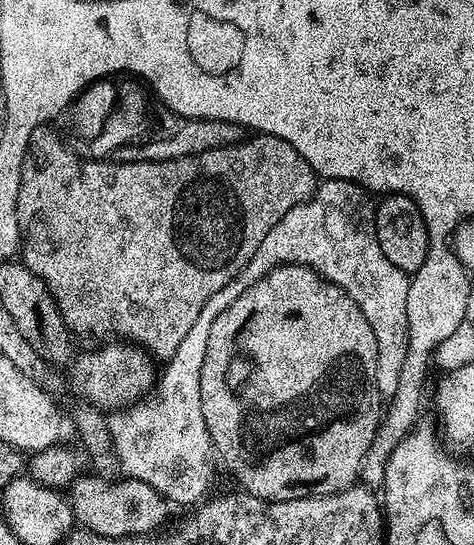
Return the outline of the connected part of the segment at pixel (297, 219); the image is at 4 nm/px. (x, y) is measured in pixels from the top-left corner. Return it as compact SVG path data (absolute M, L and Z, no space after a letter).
M338 178L324 179L318 185L317 191L312 198L308 198L303 204L291 208L267 236L263 236L263 244L255 248L255 256L247 262L243 272L231 280L231 284L225 284L203 304L203 312L199 312L199 317L195 319L195 324L191 324L191 329L187 331L187 336L183 336L183 344L175 348L172 358L164 363L165 372L160 373L159 381L155 386L154 398L146 397L138 401L130 410L125 410L122 414L108 415L109 435L113 441L113 453L116 465L122 470L126 479L134 478L143 484L151 484L155 492L159 492L163 497L169 499L170 503L181 506L192 507L200 503L202 499L210 493L213 486L213 462L215 463L215 451L213 441L207 432L207 420L203 420L203 400L199 392L199 380L203 372L203 362L207 352L207 340L211 337L211 324L215 324L215 319L234 300L239 300L243 292L251 284L255 284L263 276L267 276L276 266L310 266L316 270L322 278L333 282L367 316L367 324L371 324L371 332L375 332L377 341L377 386L382 395L391 396L396 390L399 379L399 372L402 371L404 356L407 355L408 346L408 324L407 324L407 290L410 275L404 270L400 270L387 256L383 256L383 248L379 248L379 236L377 235L377 212L375 202L372 197L362 187L355 182L339 180Z

